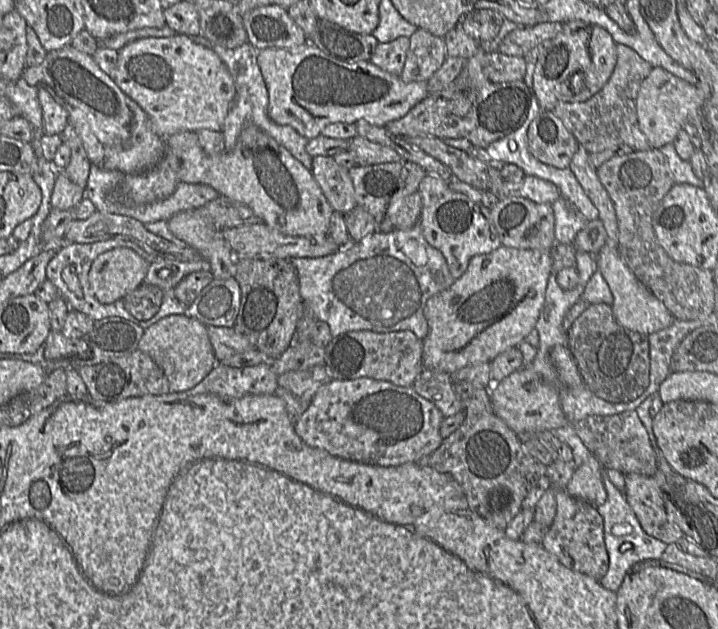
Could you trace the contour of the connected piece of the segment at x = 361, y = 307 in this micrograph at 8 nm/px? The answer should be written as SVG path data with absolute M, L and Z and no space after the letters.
M420 223L408 230L374 232L360 242L350 243L327 256L295 258L291 261L298 275L300 294L305 307L312 310L316 320L329 325L333 338L358 330L378 333L409 330L423 340L429 332L429 325L424 316L427 301L450 288L456 281L442 252L424 238Z

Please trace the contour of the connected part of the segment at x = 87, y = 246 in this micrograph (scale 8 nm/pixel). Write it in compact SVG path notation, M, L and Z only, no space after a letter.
M115 238L94 243L65 243L57 254L50 260L46 268L46 277L59 290L59 294L71 292L64 280L63 270L74 266L74 273L79 279L81 293L88 292L89 271L95 258L100 254L118 248L126 247L134 250L149 264L157 260L158 255L145 252L134 239Z

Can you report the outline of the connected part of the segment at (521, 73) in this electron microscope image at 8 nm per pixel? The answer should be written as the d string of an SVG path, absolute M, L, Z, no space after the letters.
M488 51L483 73L492 83L522 80L526 73L526 58L505 55L499 51Z

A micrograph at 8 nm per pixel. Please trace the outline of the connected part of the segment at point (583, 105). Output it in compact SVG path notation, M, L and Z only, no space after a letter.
M617 44L617 63L605 86L585 102L560 102L553 109L564 126L589 153L602 152L619 146L630 146L634 151L653 149L639 128L636 100L642 82L652 66L628 46Z

